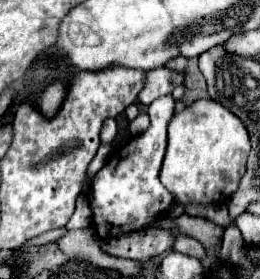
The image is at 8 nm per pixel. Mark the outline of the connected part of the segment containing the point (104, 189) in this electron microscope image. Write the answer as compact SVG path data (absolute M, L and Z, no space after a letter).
M170 94L154 100L148 106L150 128L130 140L130 152L126 152L126 148L114 152L114 156L94 176L88 192L88 204L92 210L94 232L98 234L100 240L110 240L114 236L142 230L150 226L150 222L160 214L170 212L174 196L164 188L164 184L158 178L158 172L166 152L166 128L172 114L174 98Z

